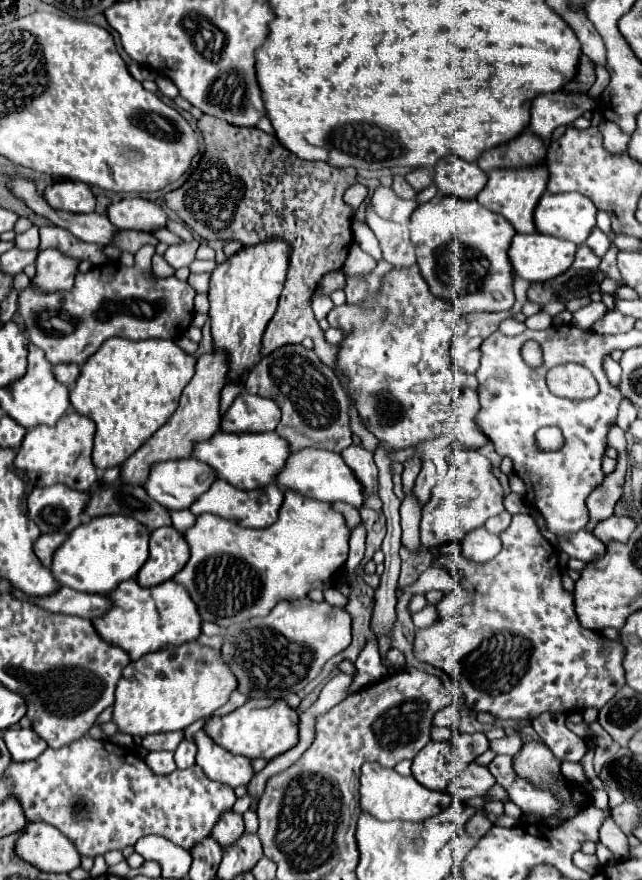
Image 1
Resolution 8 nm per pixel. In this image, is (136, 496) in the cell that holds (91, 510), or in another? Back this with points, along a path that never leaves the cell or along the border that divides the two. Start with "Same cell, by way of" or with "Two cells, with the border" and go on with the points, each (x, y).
Same cell, by way of (114, 504)

